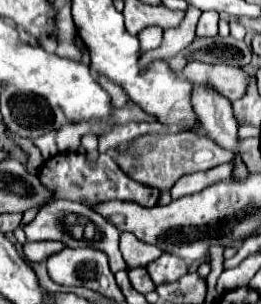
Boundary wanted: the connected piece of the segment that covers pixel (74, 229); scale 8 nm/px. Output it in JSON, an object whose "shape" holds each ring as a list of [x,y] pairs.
{"shape":[[[55,199],[47,207],[43,207],[37,217],[25,227],[25,235],[29,241],[61,241],[67,247],[95,247],[109,257],[109,267],[113,273],[125,271],[127,263],[119,251],[119,231],[111,227],[101,215],[87,209],[83,203],[75,203],[69,199]]]}

